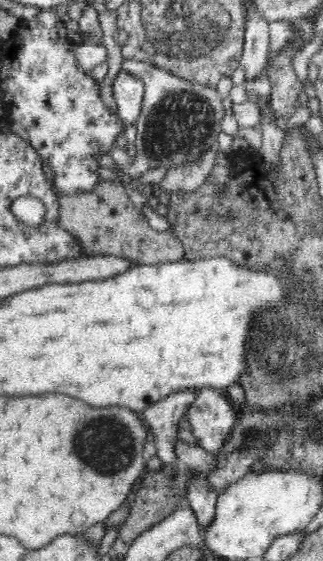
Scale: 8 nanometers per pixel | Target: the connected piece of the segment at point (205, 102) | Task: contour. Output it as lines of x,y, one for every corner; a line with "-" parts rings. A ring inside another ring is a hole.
123,59
122,69
144,84
142,108
140,116
135,120
138,129
136,162
128,170
132,179
138,179
142,172
150,168
170,168
194,160
208,148
218,148
217,138
223,132
220,122
225,116
225,108
224,99
216,88
186,81
156,66
154,62

